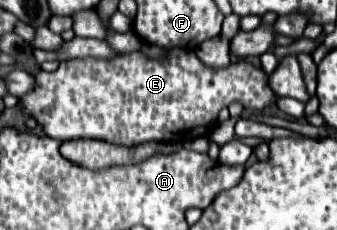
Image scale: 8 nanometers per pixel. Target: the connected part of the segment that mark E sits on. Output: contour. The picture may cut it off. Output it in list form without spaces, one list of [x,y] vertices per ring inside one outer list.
[[[173,49],[165,63],[145,59],[145,55],[127,53],[113,63],[97,63],[95,59],[69,59],[61,61],[53,73],[41,71],[37,77],[37,91],[21,97],[25,111],[31,113],[45,133],[59,141],[71,139],[99,139],[111,145],[137,147],[149,141],[165,141],[175,145],[189,145],[197,137],[209,135],[217,121],[219,111],[239,101],[245,109],[263,111],[277,103],[277,95],[269,87],[269,75],[245,59],[237,59],[227,67],[209,67],[189,49]]]

